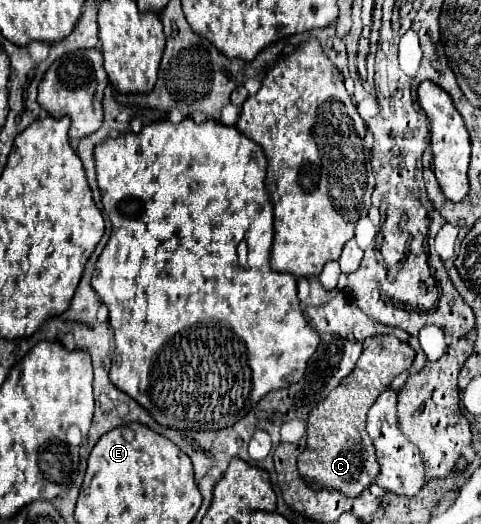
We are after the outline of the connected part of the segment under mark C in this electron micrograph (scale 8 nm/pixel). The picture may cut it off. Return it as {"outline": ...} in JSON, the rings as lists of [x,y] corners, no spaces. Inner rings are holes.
{"outline":[[[371,336],[363,342],[363,354],[353,372],[311,412],[307,420],[307,446],[299,456],[297,468],[303,478],[315,478],[323,488],[341,490],[347,496],[359,496],[369,488],[377,474],[379,462],[373,440],[365,430],[367,412],[391,380],[413,364],[415,350],[397,336]]]}

